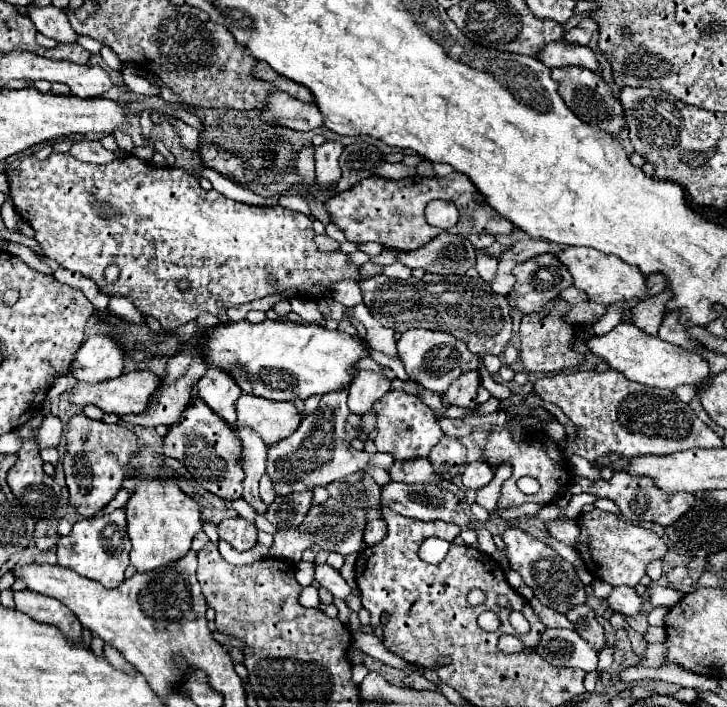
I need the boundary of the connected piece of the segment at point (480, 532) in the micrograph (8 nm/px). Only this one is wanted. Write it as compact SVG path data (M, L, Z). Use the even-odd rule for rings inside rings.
M477 529L477 537L479 537L479 549L487 555L493 555L497 551L497 545L493 543L493 535L487 529Z

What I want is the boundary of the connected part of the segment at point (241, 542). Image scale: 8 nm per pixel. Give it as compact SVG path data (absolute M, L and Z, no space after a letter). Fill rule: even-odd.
M223 519L219 523L219 537L235 551L247 551L257 543L257 529L247 519Z

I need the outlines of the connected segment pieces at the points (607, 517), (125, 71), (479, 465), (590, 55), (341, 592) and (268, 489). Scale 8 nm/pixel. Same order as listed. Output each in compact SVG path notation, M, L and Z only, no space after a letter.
M601 509L583 513L577 519L577 525L581 529L581 535L577 541L577 551L579 551L581 559L585 561L589 573L601 581L607 581L613 587L617 587L617 585L635 587L641 581L641 577L645 575L647 565L655 559L663 559L669 549L657 533L631 525L629 521L623 521L617 515L605 513Z
M125 65L121 72L125 85L131 91L145 96L161 95L158 87L151 85L143 77L137 76L137 73L135 71L138 71L136 67Z
M481 459L473 461L473 463L467 463L465 471L461 475L461 481L463 481L465 489L481 489L487 483L491 483L491 479L493 479L493 471Z
M555 41L555 45L547 45L545 53L541 55L541 61L553 69L553 67L585 67L593 69L595 73L601 73L601 63L597 59L597 53L593 53L589 47L569 45L567 41Z
M327 563L317 565L315 581L319 581L321 587L325 587L327 591L331 591L335 597L339 597L339 599L343 599L343 601L345 601L345 599L349 597L349 593L351 593L351 589L349 589L349 585L345 583L345 579L343 579L333 567L329 567Z
M269 477L261 479L261 499L263 499L267 505L275 499L275 485L273 485L273 481L271 481Z

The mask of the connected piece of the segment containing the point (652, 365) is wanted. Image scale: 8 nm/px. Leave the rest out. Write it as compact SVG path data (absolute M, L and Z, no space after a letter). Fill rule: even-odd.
M619 323L611 333L593 337L587 345L595 355L603 357L613 369L623 373L627 379L635 383L643 383L647 387L669 389L669 391L675 391L679 385L697 387L707 379L709 373L709 361L699 353L667 343L659 337L647 335L645 331L639 331L633 323Z

